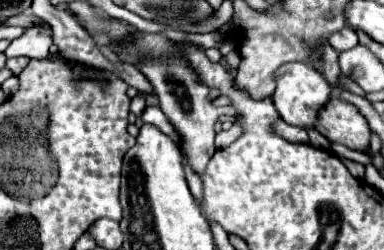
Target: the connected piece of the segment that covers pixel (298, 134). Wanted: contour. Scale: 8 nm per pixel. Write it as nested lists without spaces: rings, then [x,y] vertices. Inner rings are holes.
[[[276,120],[272,124],[272,132],[286,138],[286,140],[290,140],[290,142],[304,142],[304,144],[308,142],[308,134],[306,134],[304,128],[294,128],[294,126],[286,124],[284,120]]]

